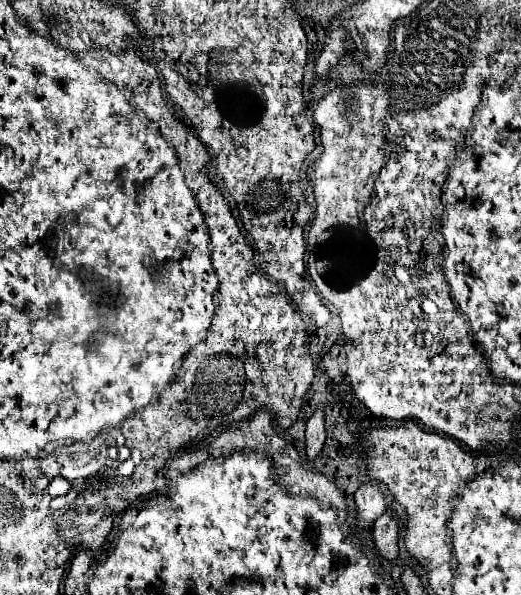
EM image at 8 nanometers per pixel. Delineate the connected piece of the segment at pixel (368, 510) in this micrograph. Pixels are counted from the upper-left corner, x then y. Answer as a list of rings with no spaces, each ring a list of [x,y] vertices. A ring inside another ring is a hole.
[[[364,482],[354,494],[356,498],[356,510],[358,510],[358,526],[366,528],[372,526],[372,522],[386,512],[386,500],[384,492],[378,482]]]

